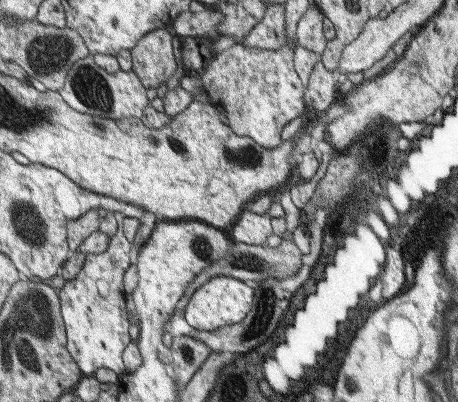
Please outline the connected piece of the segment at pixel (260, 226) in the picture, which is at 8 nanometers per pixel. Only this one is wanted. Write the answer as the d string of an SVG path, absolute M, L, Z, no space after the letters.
M243 210L233 226L227 229L230 239L240 244L262 246L266 242L266 238L272 234L270 218L267 213L258 215Z

